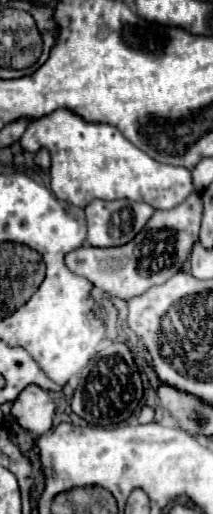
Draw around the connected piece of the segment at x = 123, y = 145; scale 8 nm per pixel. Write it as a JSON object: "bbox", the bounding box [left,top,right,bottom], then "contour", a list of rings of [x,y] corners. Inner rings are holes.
{"bbox":[20,109,194,209],"contour":[[[56,109],[54,113],[30,121],[26,133],[20,139],[24,151],[35,153],[40,147],[46,147],[52,155],[52,191],[58,199],[70,201],[76,207],[86,207],[92,199],[128,199],[128,201],[144,201],[154,209],[172,209],[180,205],[194,189],[192,189],[192,173],[184,167],[172,167],[154,161],[150,155],[134,147],[116,127],[104,123],[88,123],[76,113],[68,109]]]}

